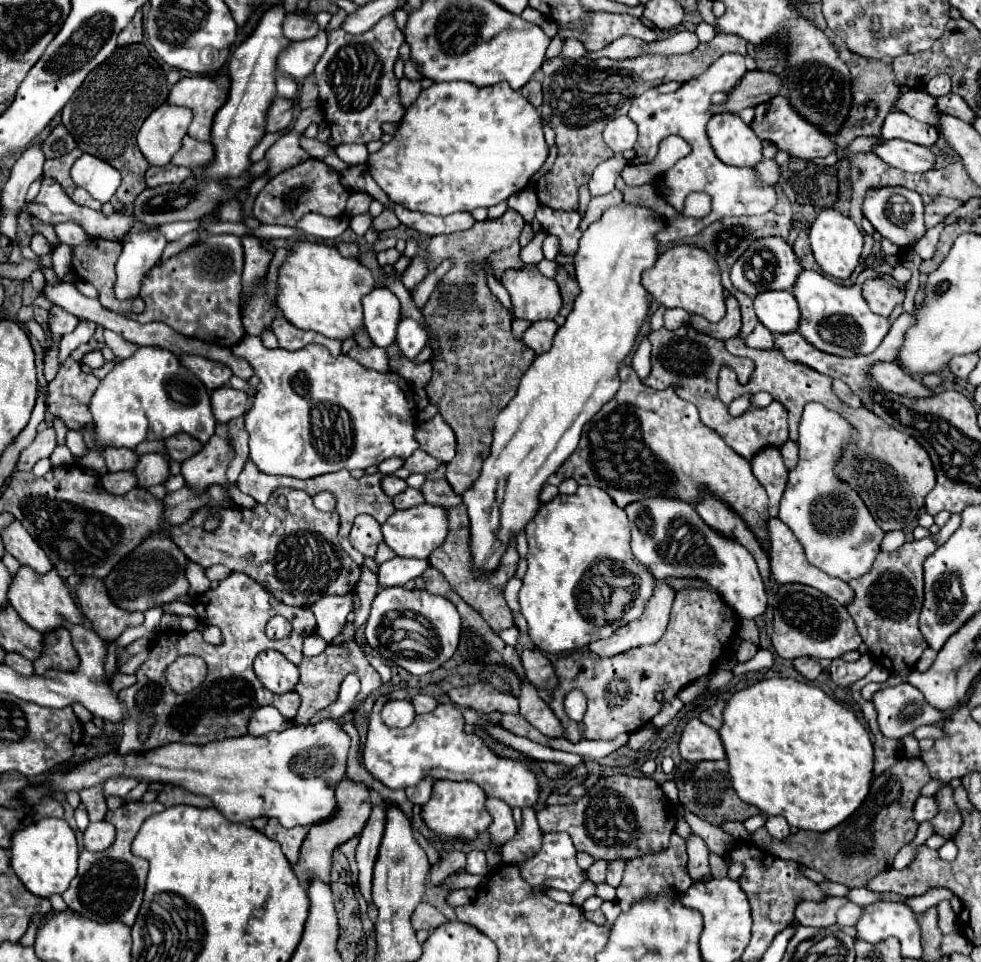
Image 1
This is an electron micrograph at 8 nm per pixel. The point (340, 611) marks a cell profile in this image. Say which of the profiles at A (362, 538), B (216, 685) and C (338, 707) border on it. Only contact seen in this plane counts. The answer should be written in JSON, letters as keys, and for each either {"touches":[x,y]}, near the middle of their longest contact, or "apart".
{"A":"apart","B":{"touches":[314,617]},"C":"apart"}

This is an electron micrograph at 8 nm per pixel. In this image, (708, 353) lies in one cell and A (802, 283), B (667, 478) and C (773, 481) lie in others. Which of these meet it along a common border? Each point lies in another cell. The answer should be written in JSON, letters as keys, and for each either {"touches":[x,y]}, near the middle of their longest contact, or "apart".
{"A":"apart","B":{"touches":[710,427]},"C":{"touches":[762,449]}}

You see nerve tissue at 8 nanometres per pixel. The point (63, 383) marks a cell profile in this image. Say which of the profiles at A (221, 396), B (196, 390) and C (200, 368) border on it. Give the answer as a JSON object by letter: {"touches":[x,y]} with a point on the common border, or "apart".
{"A":"apart","B":{"touches":[90,402]},"C":"apart"}

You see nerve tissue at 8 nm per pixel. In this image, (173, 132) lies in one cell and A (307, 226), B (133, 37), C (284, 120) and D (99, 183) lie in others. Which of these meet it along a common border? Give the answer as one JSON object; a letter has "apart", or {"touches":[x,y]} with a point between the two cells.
{"A":"apart","B":"apart","C":"apart","D":"apart"}

